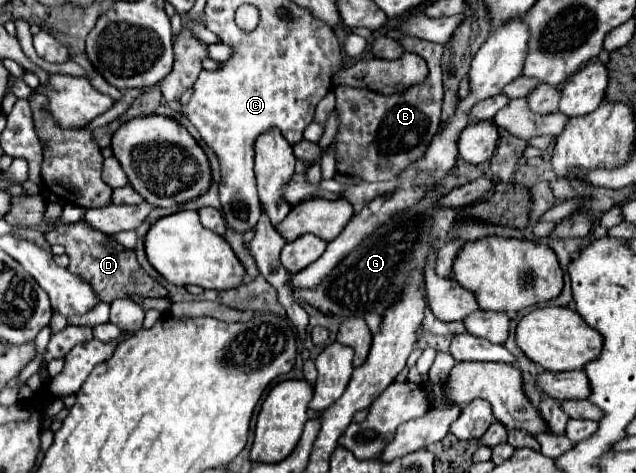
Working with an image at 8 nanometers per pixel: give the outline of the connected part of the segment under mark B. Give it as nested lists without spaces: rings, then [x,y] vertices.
[[[405,36],[399,40],[409,52],[419,54],[427,66],[429,76],[423,84],[409,88],[405,94],[381,96],[371,90],[337,86],[337,118],[339,130],[331,142],[335,148],[337,172],[345,176],[355,176],[361,182],[379,182],[399,176],[401,170],[407,170],[409,164],[421,160],[433,136],[441,126],[441,104],[443,104],[443,82],[441,82],[441,56],[443,44],[425,42],[421,38]]]

